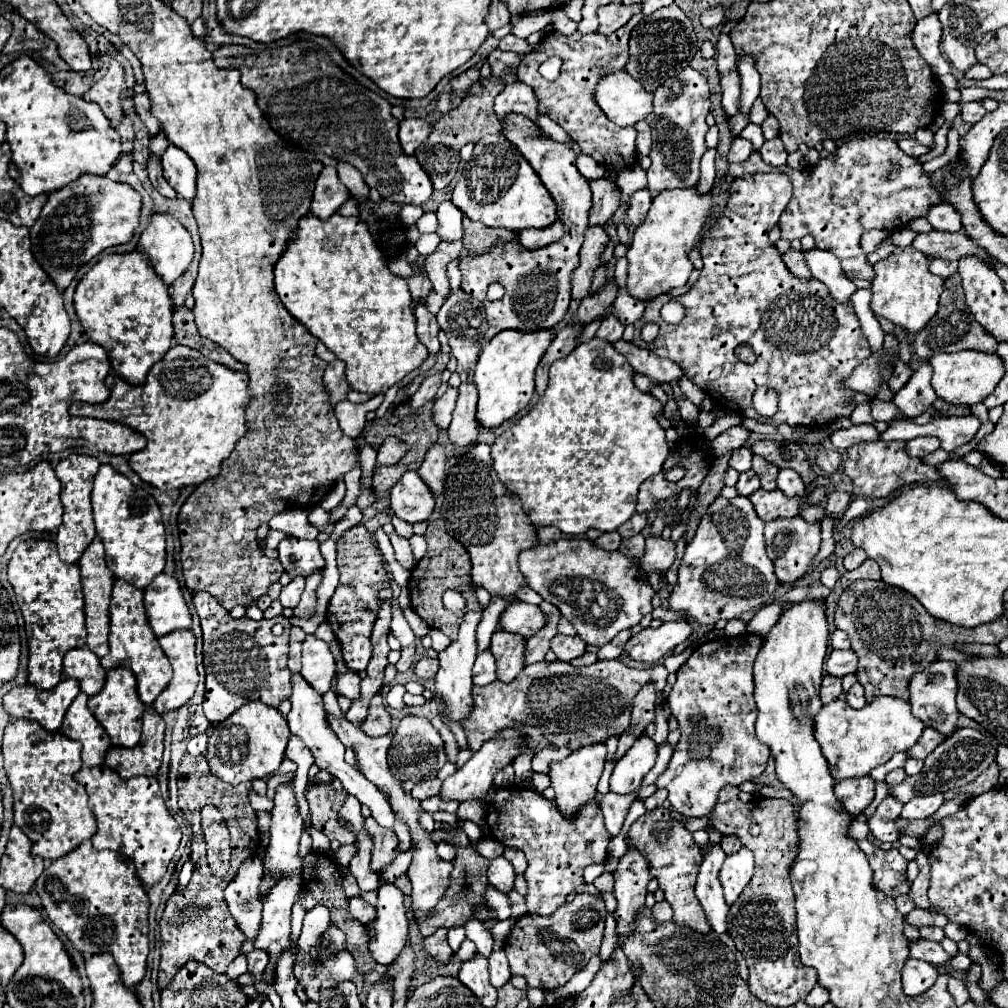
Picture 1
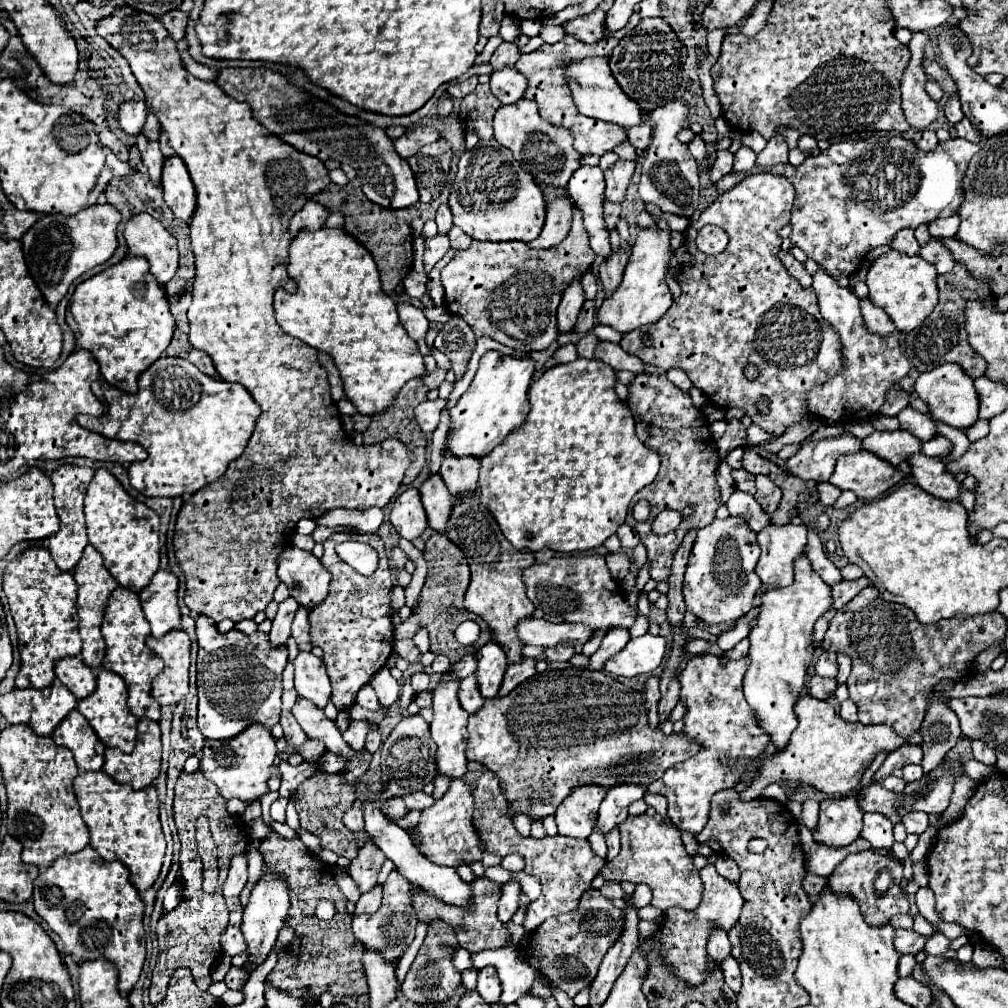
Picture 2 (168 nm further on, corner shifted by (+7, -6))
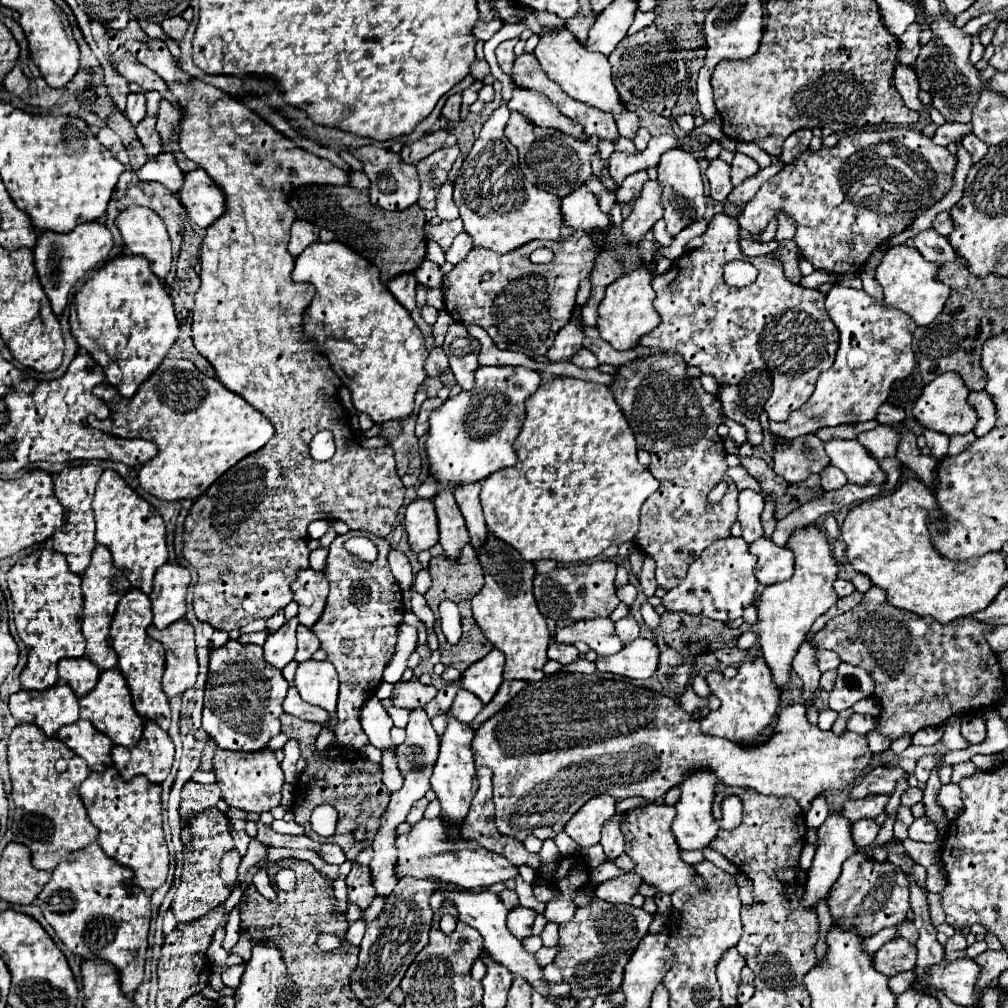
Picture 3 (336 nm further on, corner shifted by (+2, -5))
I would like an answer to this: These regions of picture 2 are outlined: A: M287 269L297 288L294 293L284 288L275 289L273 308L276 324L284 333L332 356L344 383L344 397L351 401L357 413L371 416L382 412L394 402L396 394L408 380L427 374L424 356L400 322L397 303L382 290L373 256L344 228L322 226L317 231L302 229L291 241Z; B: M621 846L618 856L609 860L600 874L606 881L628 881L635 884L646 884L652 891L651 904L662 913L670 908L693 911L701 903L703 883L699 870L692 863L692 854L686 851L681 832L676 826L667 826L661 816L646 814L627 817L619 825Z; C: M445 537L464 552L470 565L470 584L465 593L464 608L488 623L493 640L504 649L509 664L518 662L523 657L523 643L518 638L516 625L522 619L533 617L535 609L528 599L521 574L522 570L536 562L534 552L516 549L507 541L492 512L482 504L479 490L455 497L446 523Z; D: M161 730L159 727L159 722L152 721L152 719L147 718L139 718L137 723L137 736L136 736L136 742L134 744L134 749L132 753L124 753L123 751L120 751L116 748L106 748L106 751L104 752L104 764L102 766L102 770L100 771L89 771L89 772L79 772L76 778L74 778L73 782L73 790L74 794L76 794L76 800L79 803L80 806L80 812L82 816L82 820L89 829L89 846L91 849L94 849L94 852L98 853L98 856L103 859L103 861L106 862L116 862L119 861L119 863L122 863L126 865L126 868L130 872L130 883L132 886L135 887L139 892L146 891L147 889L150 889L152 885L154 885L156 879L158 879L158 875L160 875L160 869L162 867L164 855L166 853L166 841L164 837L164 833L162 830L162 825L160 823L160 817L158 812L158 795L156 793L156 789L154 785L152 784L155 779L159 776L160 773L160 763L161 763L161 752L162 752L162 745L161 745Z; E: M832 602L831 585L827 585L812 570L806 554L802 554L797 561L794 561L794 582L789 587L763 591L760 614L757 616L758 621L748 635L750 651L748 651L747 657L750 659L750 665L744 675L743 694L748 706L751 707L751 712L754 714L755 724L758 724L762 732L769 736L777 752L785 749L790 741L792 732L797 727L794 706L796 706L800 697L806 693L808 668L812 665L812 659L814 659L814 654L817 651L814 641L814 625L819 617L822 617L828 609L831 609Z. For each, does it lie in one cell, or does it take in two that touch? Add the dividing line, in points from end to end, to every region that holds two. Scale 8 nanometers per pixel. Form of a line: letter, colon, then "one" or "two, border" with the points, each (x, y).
A: one
B: one
C: one
D: two, border (100, 770), (109, 774), (117, 782), (129, 784), (136, 789), (152, 785)
E: one

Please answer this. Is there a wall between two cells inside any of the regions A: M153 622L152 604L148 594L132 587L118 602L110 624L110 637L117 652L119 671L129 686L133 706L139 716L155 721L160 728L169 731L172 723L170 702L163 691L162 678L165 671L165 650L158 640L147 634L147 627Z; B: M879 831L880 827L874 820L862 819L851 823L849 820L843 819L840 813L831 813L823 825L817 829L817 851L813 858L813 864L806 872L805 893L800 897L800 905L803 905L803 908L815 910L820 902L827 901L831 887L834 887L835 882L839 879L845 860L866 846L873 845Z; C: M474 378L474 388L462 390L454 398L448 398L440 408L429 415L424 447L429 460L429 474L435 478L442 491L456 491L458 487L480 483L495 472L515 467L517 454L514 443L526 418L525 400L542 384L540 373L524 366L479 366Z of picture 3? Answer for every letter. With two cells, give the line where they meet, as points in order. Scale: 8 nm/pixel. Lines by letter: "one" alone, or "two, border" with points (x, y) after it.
A: one
B: two, border (852, 823), (850, 825), (850, 837), (858, 850)
C: one

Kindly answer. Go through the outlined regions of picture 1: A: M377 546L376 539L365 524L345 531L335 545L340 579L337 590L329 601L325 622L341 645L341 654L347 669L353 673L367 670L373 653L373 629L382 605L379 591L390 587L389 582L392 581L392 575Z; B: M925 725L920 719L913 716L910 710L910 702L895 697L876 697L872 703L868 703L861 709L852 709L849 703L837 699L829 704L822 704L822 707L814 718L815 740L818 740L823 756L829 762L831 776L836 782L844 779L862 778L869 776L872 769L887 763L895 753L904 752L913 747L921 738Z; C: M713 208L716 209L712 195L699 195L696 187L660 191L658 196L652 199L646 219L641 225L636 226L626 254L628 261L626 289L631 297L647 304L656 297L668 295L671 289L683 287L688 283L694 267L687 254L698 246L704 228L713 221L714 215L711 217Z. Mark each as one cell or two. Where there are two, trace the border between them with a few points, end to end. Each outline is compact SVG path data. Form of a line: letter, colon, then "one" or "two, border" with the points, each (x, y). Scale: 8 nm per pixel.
A: one
B: one
C: one

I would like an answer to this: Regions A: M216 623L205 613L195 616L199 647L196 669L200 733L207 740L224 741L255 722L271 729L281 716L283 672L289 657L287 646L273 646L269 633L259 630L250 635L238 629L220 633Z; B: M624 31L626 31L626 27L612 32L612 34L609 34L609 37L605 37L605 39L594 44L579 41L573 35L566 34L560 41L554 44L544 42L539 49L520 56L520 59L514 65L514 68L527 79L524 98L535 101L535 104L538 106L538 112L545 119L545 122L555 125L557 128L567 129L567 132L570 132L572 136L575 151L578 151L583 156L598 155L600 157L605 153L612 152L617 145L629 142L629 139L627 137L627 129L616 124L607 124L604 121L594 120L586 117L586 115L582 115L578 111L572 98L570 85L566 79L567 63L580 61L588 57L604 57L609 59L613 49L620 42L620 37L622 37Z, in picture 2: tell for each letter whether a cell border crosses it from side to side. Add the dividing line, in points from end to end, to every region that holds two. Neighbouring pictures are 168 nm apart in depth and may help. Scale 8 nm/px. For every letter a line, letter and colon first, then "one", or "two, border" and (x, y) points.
A: one
B: one

